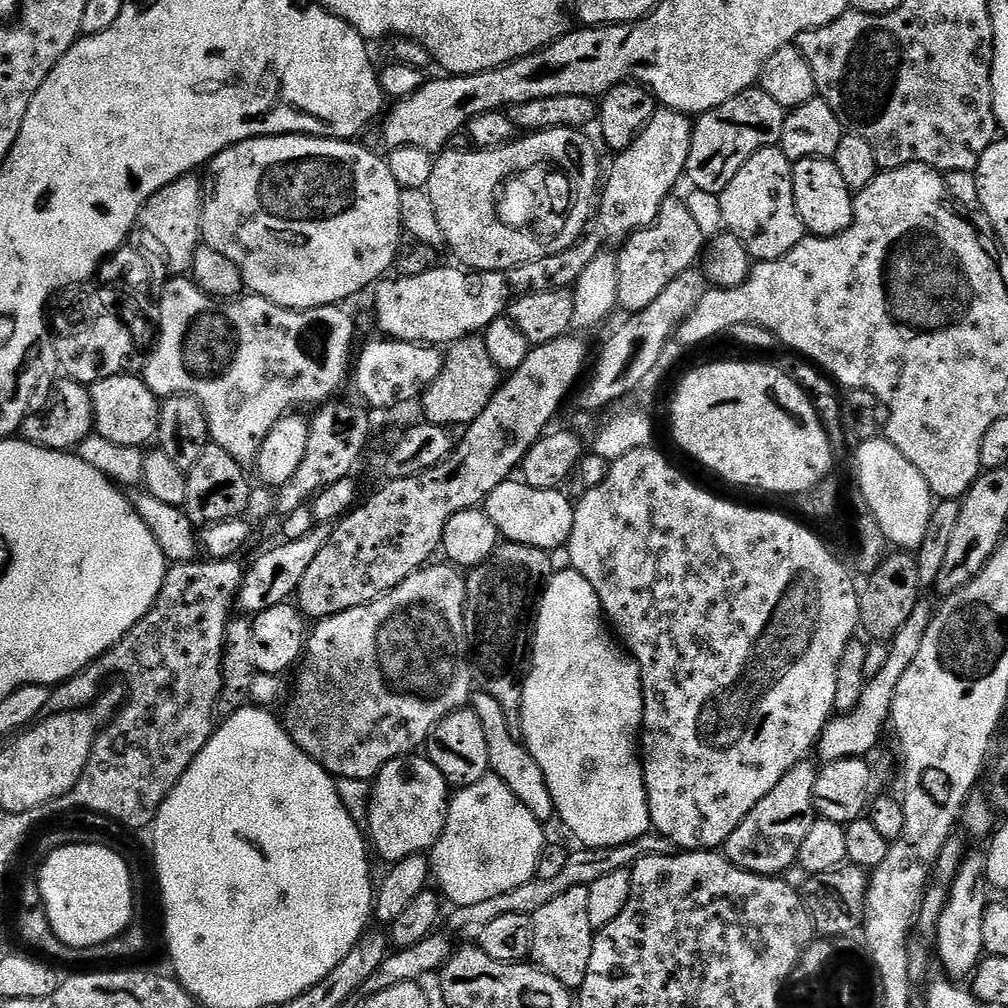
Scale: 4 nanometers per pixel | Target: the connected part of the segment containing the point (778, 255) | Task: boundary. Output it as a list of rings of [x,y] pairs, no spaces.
[[[779,146],[758,150],[758,154],[734,174],[734,182],[719,195],[724,228],[746,246],[753,261],[780,260],[806,235],[794,206],[792,165],[793,161],[786,158]]]

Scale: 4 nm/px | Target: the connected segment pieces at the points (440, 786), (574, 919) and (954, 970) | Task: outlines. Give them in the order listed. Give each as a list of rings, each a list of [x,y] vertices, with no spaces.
[[[409,754],[386,762],[386,766],[382,766],[374,781],[372,805],[368,808],[366,832],[375,855],[377,852],[382,859],[388,860],[389,865],[393,865],[402,858],[419,856],[431,850],[446,826],[449,799],[450,785],[446,778],[423,755]]]
[[[571,888],[566,890],[566,894],[558,894],[554,902],[549,902],[547,906],[542,906],[533,914],[532,918],[532,955],[536,967],[558,978],[569,990],[578,990],[582,982],[586,982],[586,966],[590,966],[590,950],[592,949],[592,937],[594,935],[590,926],[588,909],[587,888]]]
[[[965,855],[964,863],[961,864],[958,874],[952,879],[952,887],[948,890],[948,901],[942,910],[942,918],[938,918],[934,933],[934,939],[936,939],[936,952],[934,948],[935,959],[936,956],[940,959],[940,964],[944,967],[943,975],[951,978],[953,981],[963,981],[963,976],[964,979],[971,977],[976,967],[979,966],[980,961],[986,955],[984,943],[982,942],[982,914],[986,914],[990,903],[988,892],[990,893],[990,885],[988,883],[988,869],[985,857],[983,855]]]

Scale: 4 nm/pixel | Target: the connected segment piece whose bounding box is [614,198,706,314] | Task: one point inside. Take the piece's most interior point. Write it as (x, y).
(652, 257)

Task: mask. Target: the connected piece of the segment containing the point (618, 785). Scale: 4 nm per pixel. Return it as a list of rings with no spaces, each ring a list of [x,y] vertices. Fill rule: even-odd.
[[[571,566],[548,581],[534,621],[530,667],[523,683],[520,711],[522,743],[542,766],[555,815],[586,848],[609,848],[649,835],[652,819],[644,785],[638,737],[644,727],[644,687],[636,659],[617,641],[606,623],[594,586]]]

